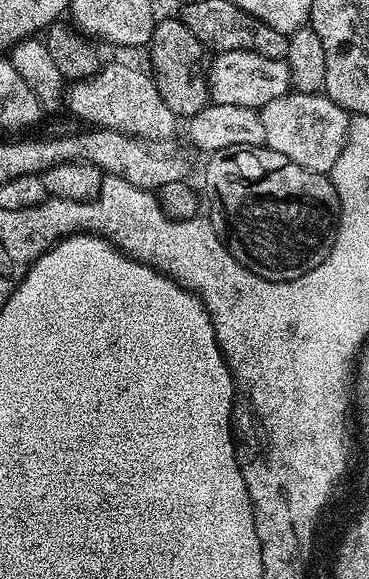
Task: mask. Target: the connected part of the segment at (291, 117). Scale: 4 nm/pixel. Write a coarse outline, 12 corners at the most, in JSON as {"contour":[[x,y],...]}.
{"contour":[[297,90],[260,114],[265,146],[321,175],[352,118],[324,93]]}

